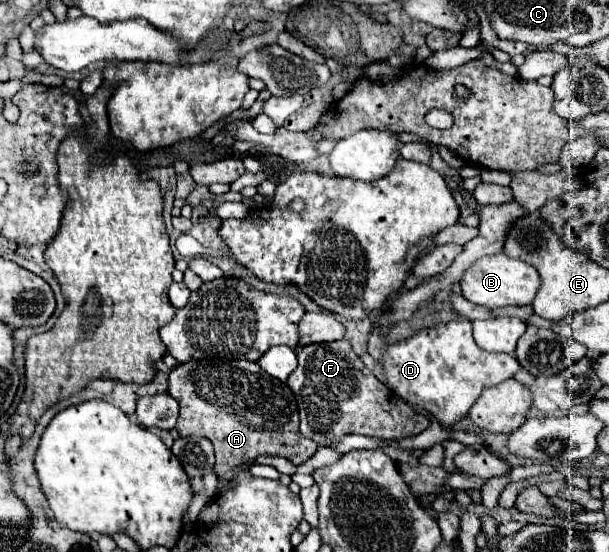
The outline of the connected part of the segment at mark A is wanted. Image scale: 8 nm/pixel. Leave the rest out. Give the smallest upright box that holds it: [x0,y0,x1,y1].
[169,360,317,474]

